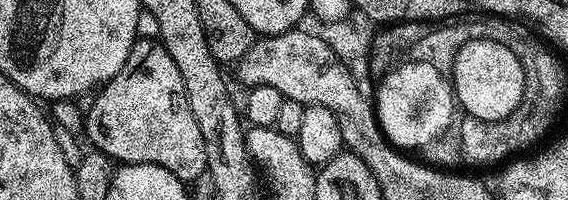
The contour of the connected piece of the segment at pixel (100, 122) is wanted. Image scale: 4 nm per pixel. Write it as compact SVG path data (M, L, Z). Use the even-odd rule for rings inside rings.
M159 40L135 41L126 63L122 63L122 71L111 77L92 99L92 106L84 117L83 136L86 141L88 136L87 144L93 150L105 153L116 163L126 165L150 163L158 167L166 167L170 175L185 183L195 182L207 170L208 160L202 131L198 131L198 119L194 119L194 111L190 111L190 99L186 99L182 74L178 72L174 59L170 59L170 51L166 51L166 47L160 44Z

